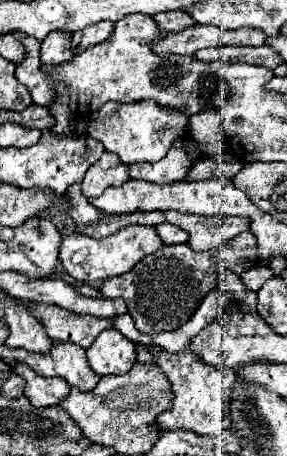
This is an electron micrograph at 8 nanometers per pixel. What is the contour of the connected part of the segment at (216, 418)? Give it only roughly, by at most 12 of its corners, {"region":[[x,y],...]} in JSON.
{"region":[[164,351],[174,405],[160,431],[218,435],[230,427],[232,369]]}

